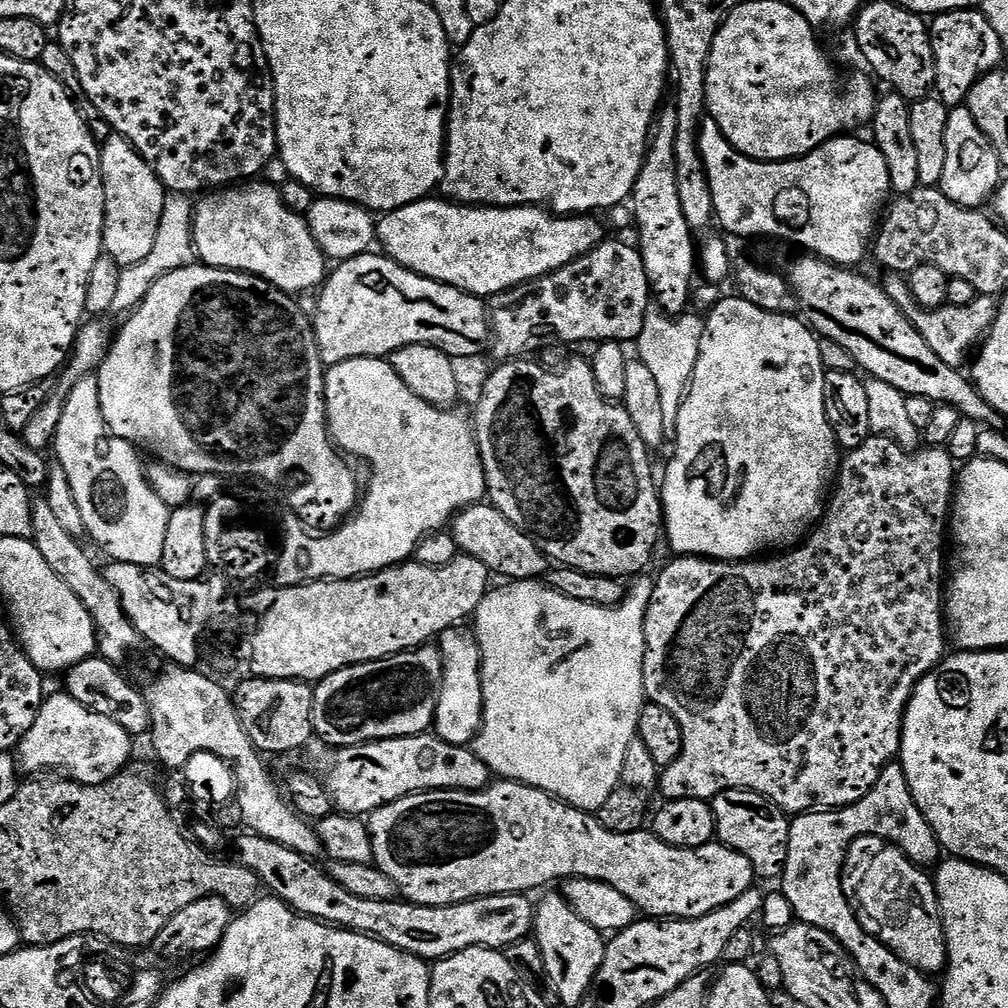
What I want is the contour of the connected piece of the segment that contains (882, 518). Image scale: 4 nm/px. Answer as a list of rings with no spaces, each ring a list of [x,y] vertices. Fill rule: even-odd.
[[[873,434],[866,442],[862,442],[862,446],[851,449],[843,457],[834,491],[826,504],[826,511],[818,527],[807,537],[806,542],[793,547],[787,554],[777,555],[780,556],[777,560],[753,558],[743,562],[733,562],[731,560],[705,560],[703,556],[676,556],[661,570],[660,577],[654,580],[652,597],[644,619],[644,695],[651,703],[670,710],[678,726],[682,726],[682,750],[675,762],[663,769],[660,774],[658,792],[664,795],[665,801],[694,798],[711,802],[714,797],[728,791],[729,788],[745,788],[747,792],[757,792],[765,796],[767,800],[773,800],[784,812],[803,814],[817,810],[845,808],[866,798],[866,794],[870,794],[870,790],[878,782],[885,766],[893,763],[899,757],[900,731],[904,729],[904,712],[908,708],[912,691],[916,689],[916,683],[928,672],[935,670],[946,655],[946,649],[944,649],[944,636],[946,640],[946,533],[950,528],[950,509],[954,495],[954,468],[952,472],[952,467],[954,467],[952,455],[943,447],[928,446],[919,454],[913,454],[896,444],[890,437]]]

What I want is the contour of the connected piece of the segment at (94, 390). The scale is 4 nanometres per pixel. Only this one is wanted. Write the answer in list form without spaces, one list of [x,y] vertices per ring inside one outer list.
[[[95,375],[79,380],[64,403],[55,448],[55,459],[69,476],[87,535],[92,536],[113,561],[141,564],[147,568],[159,565],[170,509],[149,484],[145,465],[140,465],[141,453],[109,430],[100,408],[100,381]]]

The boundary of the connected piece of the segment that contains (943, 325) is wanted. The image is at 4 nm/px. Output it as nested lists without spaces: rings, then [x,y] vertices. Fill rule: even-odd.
[[[888,274],[885,277],[885,280],[882,280],[884,292],[904,311],[910,323],[920,331],[930,350],[934,350],[934,354],[938,354],[938,358],[942,358],[946,366],[963,369],[968,351],[972,347],[975,349],[992,330],[992,324],[995,323],[996,316],[1000,312],[997,297],[977,295],[976,300],[966,306],[947,303],[942,308],[926,309],[916,303],[911,283],[903,275]]]

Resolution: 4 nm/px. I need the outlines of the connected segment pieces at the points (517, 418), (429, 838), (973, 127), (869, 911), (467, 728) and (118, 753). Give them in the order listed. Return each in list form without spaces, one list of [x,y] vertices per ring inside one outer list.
[[[517,358],[497,363],[496,369],[488,376],[484,389],[480,392],[480,401],[476,404],[474,431],[482,466],[488,483],[487,499],[493,508],[497,508],[514,526],[536,541],[549,558],[549,561],[566,568],[577,568],[591,576],[614,576],[629,578],[636,576],[652,560],[656,552],[656,543],[662,540],[662,496],[658,491],[658,480],[652,477],[650,450],[638,438],[638,429],[630,422],[630,414],[619,403],[610,401],[601,394],[594,382],[594,370],[587,359],[572,360],[561,372],[543,372],[532,358]]]
[[[497,779],[489,783],[487,788],[481,792],[413,792],[410,796],[403,796],[401,800],[390,802],[378,810],[374,810],[366,820],[372,839],[372,859],[376,867],[386,874],[394,882],[397,893],[409,904],[421,904],[422,906],[447,906],[448,904],[461,904],[467,900],[476,900],[479,896],[505,896],[508,892],[519,892],[521,894],[532,894],[535,888],[544,888],[547,884],[563,882],[574,876],[585,876],[598,882],[606,882],[614,886],[645,917],[648,918],[671,918],[673,920],[693,920],[702,918],[746,894],[746,890],[753,887],[757,879],[756,871],[752,869],[750,858],[738,854],[733,848],[719,842],[713,842],[706,846],[697,848],[675,848],[666,842],[662,842],[651,831],[641,830],[630,834],[614,834],[602,826],[599,819],[591,811],[574,808],[570,804],[565,804],[563,800],[556,799],[549,792],[543,792],[537,788],[531,788],[529,784],[522,784],[518,780]]]
[[[967,106],[953,107],[946,118],[946,170],[938,186],[940,191],[958,206],[983,209],[984,203],[995,197],[1002,183],[1000,171],[1002,165],[998,154],[990,138],[986,138],[978,122],[974,122],[974,114],[970,114]]]
[[[872,838],[864,843],[851,844],[848,857],[844,860],[844,893],[862,925],[870,935],[881,940],[887,948],[892,949],[895,956],[901,956],[910,966],[920,972],[933,974],[943,973],[948,967],[948,943],[944,933],[944,919],[940,917],[940,902],[936,898],[936,881],[928,876],[921,865],[887,842]]]
[[[467,627],[447,628],[438,637],[440,657],[444,663],[444,680],[440,684],[440,697],[434,721],[435,735],[451,744],[471,745],[484,722],[484,695],[480,677],[480,646]]]
[[[64,690],[59,692],[57,696],[49,695],[45,699],[34,726],[30,726],[28,733],[20,739],[18,745],[19,767],[21,769],[24,767],[28,772],[36,772],[39,768],[61,768],[64,771],[61,773],[67,774],[78,784],[104,784],[113,776],[119,776],[122,770],[129,767],[128,759],[132,756],[134,737],[114,718],[95,713],[94,710],[88,709]]]

